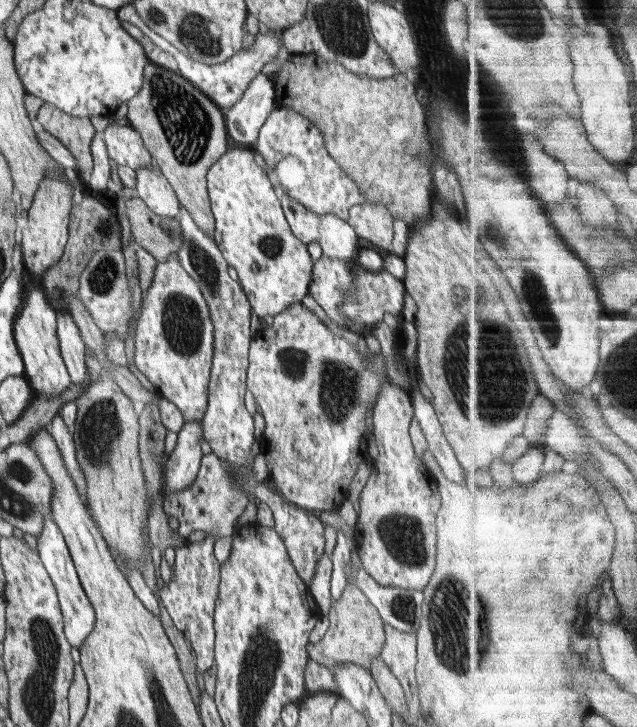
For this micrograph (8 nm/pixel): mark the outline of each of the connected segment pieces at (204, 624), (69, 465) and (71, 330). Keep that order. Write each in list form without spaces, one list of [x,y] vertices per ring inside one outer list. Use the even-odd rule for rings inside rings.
[[[206,536],[202,542],[189,542],[187,546],[176,549],[175,562],[171,568],[172,581],[161,588],[158,595],[166,607],[176,628],[182,632],[191,650],[196,654],[197,668],[204,671],[215,663],[214,611],[220,583],[219,560],[214,556],[214,536]]]
[[[56,412],[54,418],[48,424],[48,432],[52,435],[52,439],[55,441],[59,454],[66,464],[66,470],[68,474],[72,476],[72,482],[82,498],[82,504],[86,506],[86,510],[90,513],[90,501],[88,501],[88,487],[86,487],[86,477],[80,469],[78,459],[76,459],[76,446],[72,437],[71,430],[66,426],[66,422],[62,420],[62,416]]]
[[[61,310],[57,314],[57,338],[71,383],[74,385],[83,384],[87,378],[85,345],[68,310]]]

